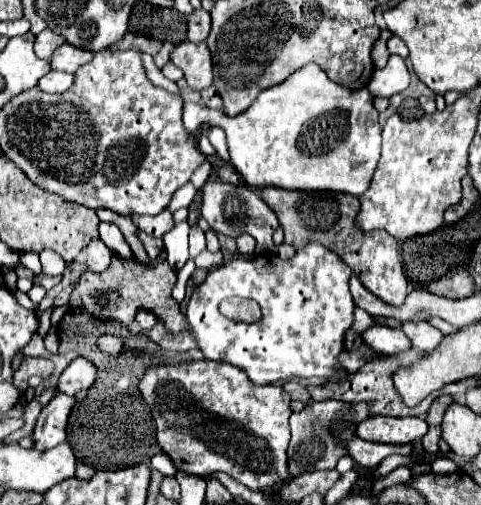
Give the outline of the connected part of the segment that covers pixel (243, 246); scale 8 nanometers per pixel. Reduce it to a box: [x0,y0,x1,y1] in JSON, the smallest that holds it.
[236,234,256,255]

